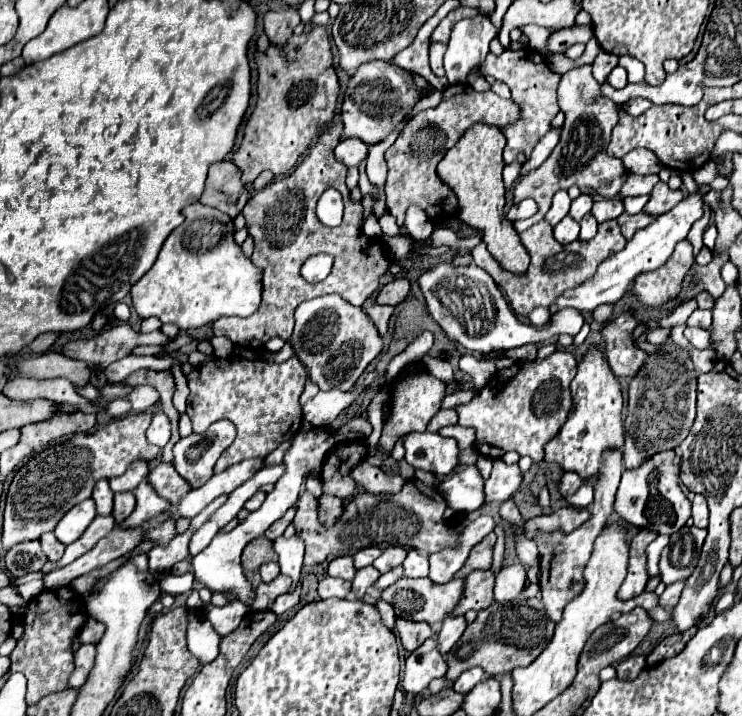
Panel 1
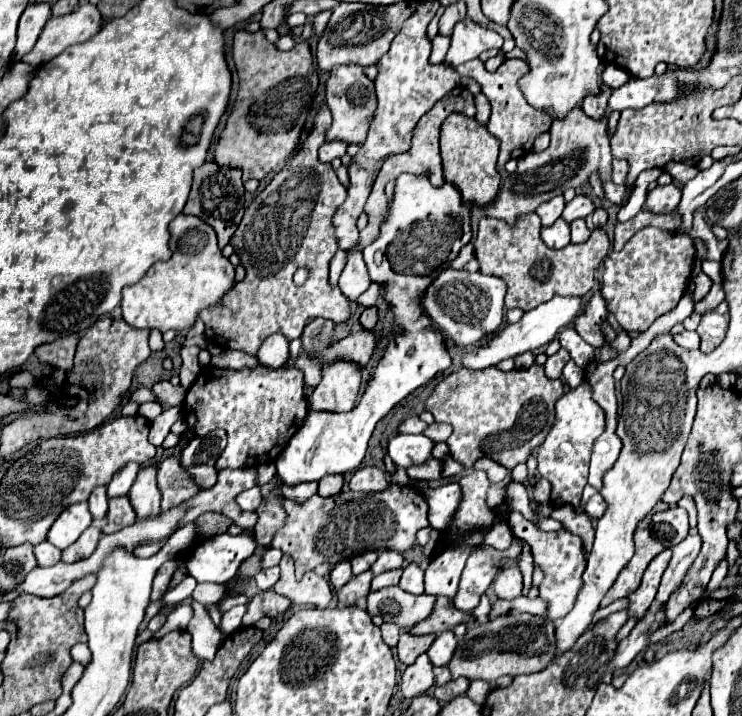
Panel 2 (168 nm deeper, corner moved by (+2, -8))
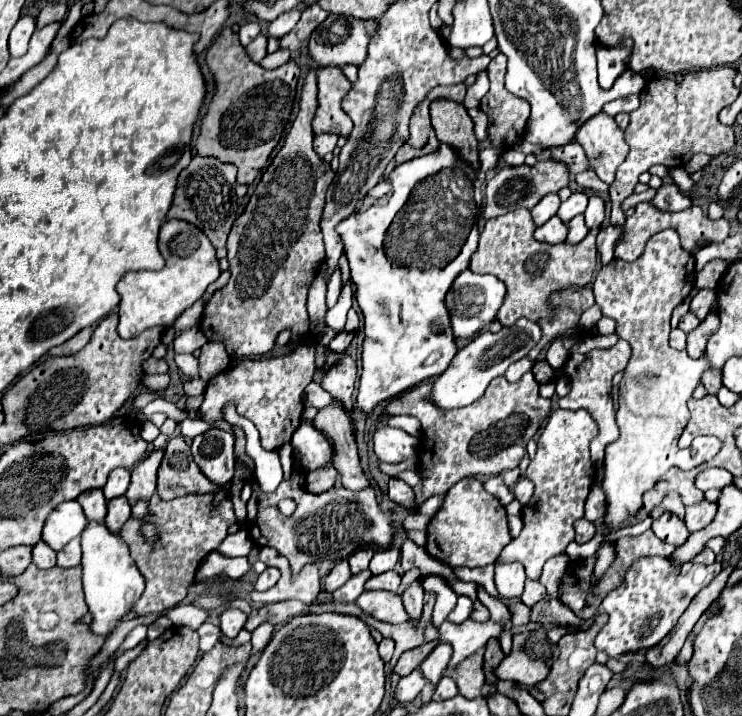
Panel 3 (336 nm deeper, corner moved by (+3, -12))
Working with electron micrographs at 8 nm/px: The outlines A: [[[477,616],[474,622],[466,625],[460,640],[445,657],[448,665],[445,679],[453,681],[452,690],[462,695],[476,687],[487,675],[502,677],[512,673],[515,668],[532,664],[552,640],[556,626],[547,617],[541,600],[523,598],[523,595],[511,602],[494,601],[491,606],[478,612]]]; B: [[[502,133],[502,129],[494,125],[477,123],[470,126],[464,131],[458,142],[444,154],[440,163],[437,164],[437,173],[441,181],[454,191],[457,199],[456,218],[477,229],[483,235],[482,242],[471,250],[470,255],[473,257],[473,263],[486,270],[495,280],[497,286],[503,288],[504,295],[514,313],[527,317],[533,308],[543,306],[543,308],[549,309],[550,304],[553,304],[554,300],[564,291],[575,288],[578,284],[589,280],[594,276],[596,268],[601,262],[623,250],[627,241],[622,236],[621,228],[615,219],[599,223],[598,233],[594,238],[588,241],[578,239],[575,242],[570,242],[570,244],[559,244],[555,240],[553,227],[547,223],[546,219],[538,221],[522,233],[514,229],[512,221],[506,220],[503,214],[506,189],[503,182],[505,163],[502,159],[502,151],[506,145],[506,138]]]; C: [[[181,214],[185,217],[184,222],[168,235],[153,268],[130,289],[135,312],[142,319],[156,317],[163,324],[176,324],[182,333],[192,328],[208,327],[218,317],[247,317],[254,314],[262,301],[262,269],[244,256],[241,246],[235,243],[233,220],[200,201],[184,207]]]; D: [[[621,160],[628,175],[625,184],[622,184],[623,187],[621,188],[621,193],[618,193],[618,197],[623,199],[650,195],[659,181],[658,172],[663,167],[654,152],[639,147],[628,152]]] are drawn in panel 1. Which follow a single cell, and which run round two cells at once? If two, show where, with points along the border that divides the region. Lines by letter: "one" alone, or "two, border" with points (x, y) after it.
A: two, border (486, 675), (478, 666), (475, 666), (465, 670), (453, 681)
B: two, border (519, 233), (521, 245), (529, 256), (528, 267), (523, 272), (503, 267), (482, 241)
C: one
D: two, border (628, 174), (642, 174), (656, 175)

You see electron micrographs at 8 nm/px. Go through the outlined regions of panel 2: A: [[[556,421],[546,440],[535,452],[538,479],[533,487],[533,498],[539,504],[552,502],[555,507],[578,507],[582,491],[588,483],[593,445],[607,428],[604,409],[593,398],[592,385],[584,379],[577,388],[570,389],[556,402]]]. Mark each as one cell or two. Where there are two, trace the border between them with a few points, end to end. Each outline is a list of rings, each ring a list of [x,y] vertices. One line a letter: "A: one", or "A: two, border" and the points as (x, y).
A: two, border (538, 476), (543, 477), (551, 484), (551, 501)

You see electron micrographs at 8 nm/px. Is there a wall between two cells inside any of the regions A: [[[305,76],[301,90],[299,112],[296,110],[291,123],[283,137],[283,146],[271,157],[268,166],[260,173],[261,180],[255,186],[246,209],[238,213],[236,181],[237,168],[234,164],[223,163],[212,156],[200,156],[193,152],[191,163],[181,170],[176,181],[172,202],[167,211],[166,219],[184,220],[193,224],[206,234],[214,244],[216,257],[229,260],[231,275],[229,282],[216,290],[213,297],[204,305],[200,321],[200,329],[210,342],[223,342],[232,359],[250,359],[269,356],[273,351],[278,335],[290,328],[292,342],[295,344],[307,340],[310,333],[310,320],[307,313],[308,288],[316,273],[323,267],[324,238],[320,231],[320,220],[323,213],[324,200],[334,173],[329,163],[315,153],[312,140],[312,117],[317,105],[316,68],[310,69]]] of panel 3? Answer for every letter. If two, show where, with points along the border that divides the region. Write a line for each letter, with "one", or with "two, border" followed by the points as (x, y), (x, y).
A: two, border (239, 214), (227, 234), (225, 243), (226, 257)

